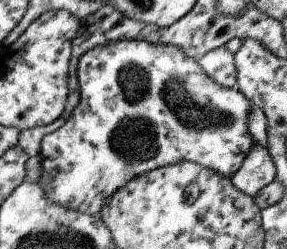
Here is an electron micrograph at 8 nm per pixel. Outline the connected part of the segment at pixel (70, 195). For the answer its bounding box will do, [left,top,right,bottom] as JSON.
[38,40,256,215]

